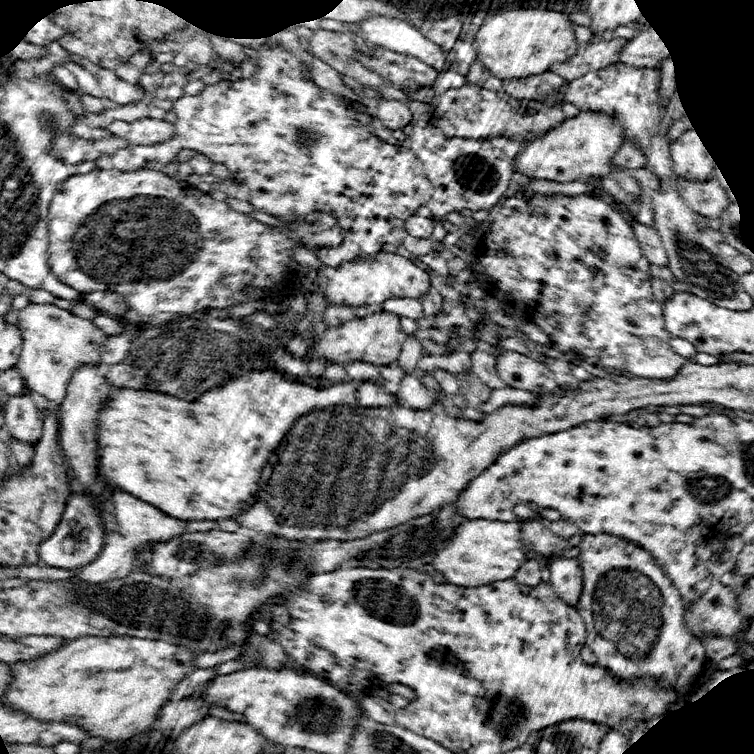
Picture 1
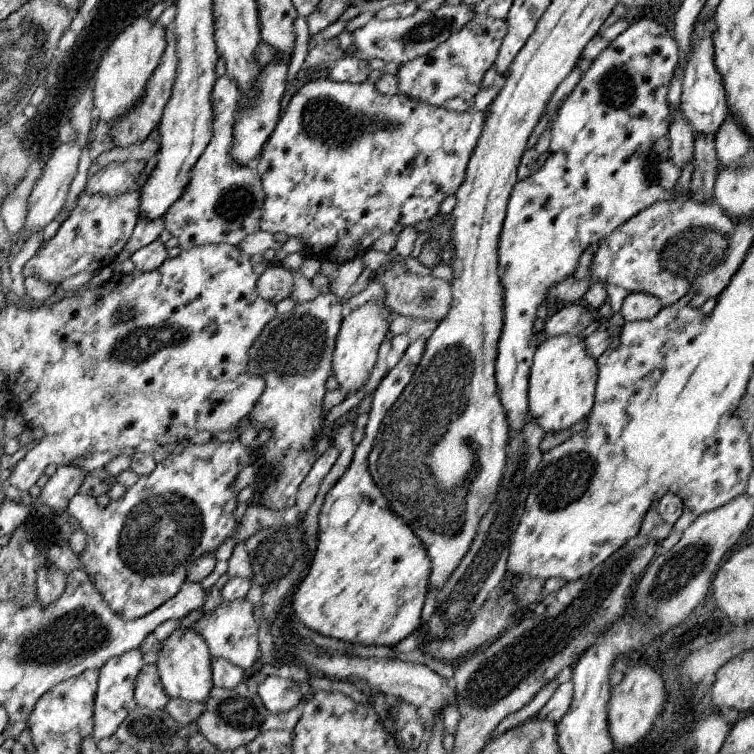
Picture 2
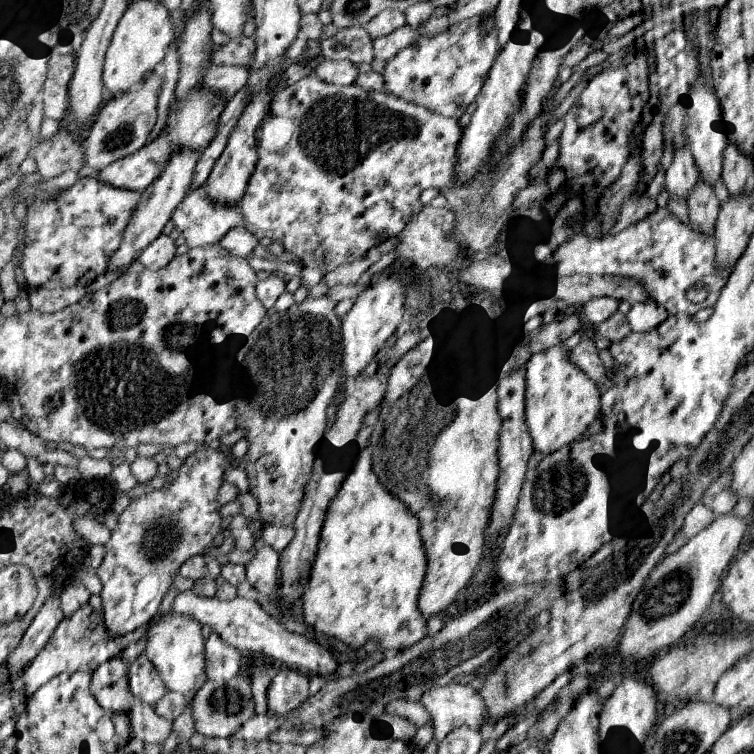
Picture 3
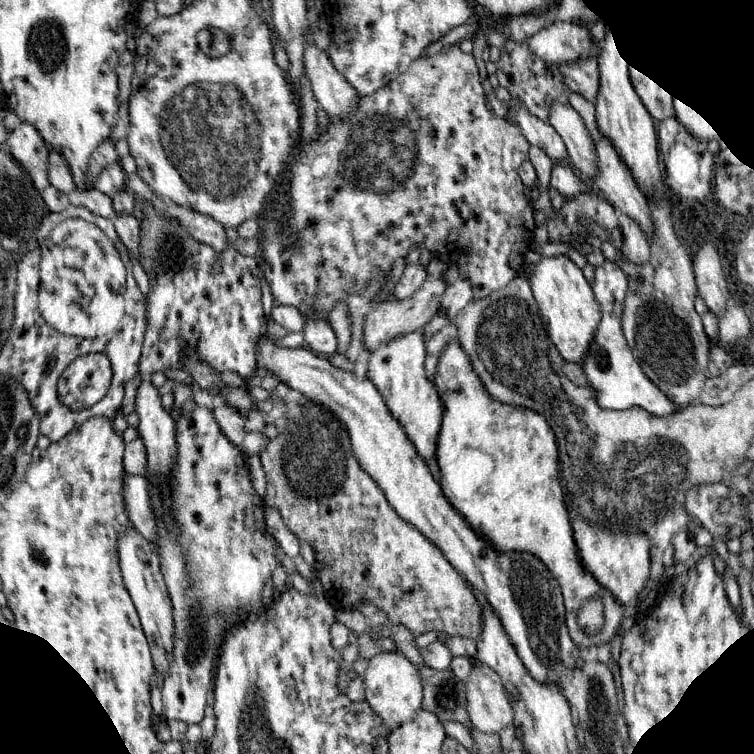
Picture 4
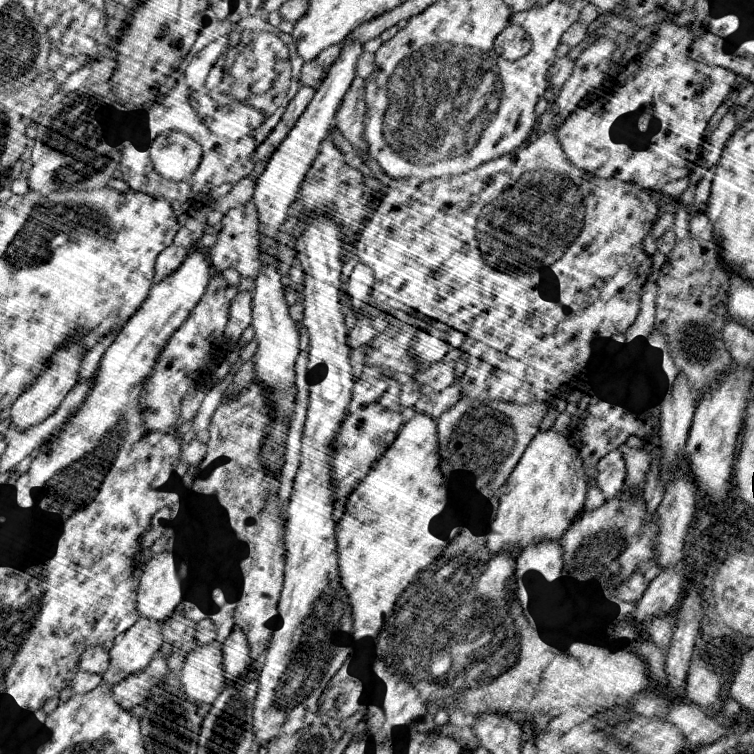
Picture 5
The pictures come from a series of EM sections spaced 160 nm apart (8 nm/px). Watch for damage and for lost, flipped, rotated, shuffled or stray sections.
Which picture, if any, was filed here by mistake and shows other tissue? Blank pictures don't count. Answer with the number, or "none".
none

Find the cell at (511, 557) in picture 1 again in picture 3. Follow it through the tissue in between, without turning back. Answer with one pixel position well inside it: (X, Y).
(561, 401)

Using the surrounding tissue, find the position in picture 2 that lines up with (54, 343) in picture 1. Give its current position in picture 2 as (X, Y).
(217, 628)

